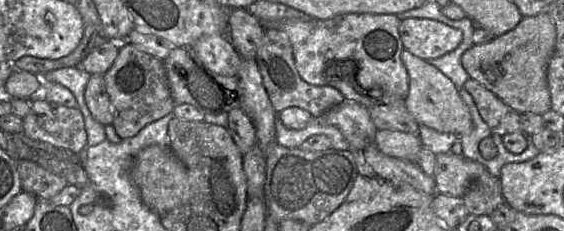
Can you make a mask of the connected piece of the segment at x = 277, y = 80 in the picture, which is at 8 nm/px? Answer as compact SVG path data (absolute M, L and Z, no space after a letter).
M275 28L265 29L258 48L256 61L262 75L263 84L276 113L291 107L308 111L314 119L320 118L331 108L345 101L341 92L331 86L314 86L305 82L295 66L292 44L283 31Z

